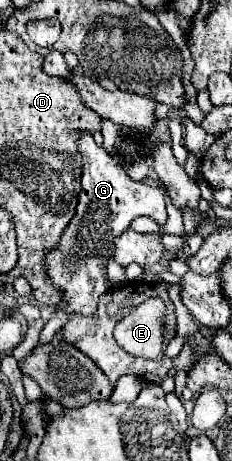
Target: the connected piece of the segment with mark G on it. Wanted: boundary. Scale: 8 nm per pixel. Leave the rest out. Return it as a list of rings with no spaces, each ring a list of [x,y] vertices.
[[[81,131],[77,139],[77,149],[83,157],[83,173],[81,173],[81,193],[77,203],[77,213],[71,219],[71,225],[67,225],[59,249],[55,253],[47,253],[47,271],[51,273],[51,281],[63,289],[63,303],[59,303],[59,309],[53,313],[49,323],[39,333],[39,345],[49,343],[55,333],[67,323],[69,313],[83,313],[91,315],[97,309],[97,299],[101,293],[113,287],[113,283],[107,279],[105,267],[111,259],[111,245],[113,239],[117,239],[129,223],[139,217],[139,203],[133,197],[133,191],[141,191],[145,187],[145,207],[159,207],[155,205],[155,197],[151,193],[153,187],[159,189],[159,185],[147,185],[147,183],[135,183],[125,169],[103,149],[95,143],[93,135],[89,131]]]

